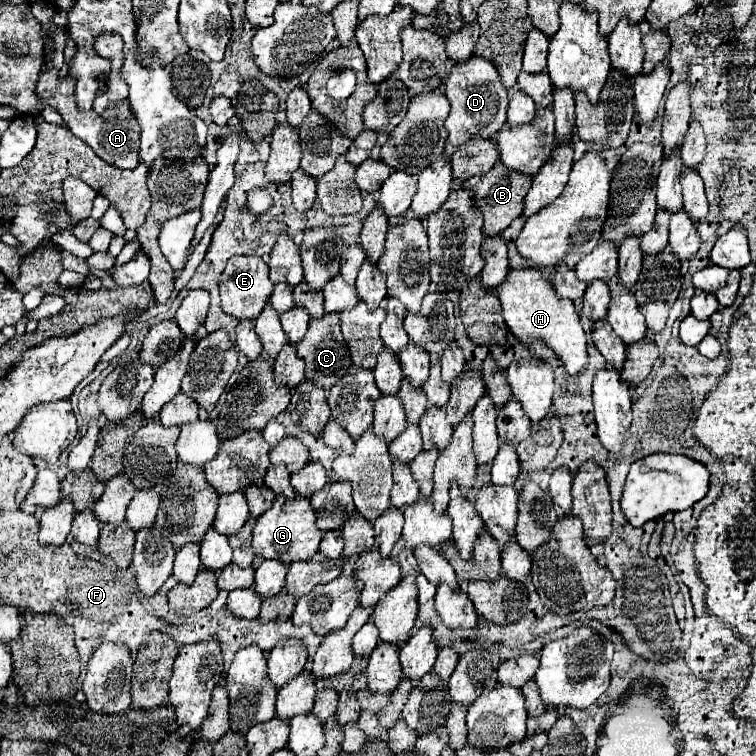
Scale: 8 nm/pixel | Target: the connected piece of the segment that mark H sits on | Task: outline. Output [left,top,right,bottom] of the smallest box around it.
[498,268,588,376]

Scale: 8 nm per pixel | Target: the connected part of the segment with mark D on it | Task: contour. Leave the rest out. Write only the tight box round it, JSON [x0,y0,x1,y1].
[444,56,508,148]

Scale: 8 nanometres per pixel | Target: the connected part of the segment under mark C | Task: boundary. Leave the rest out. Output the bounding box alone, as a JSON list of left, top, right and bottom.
[296,312,352,388]

